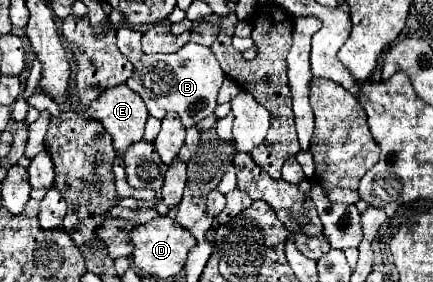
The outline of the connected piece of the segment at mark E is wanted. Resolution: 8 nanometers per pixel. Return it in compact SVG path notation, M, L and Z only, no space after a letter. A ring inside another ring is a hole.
M125 84L107 88L87 110L89 118L95 118L111 134L117 152L125 152L131 144L143 138L147 108L143 98Z

